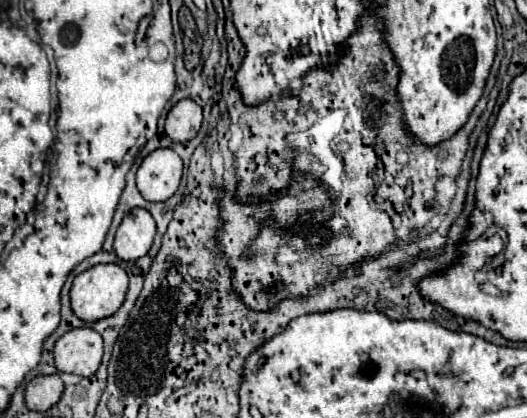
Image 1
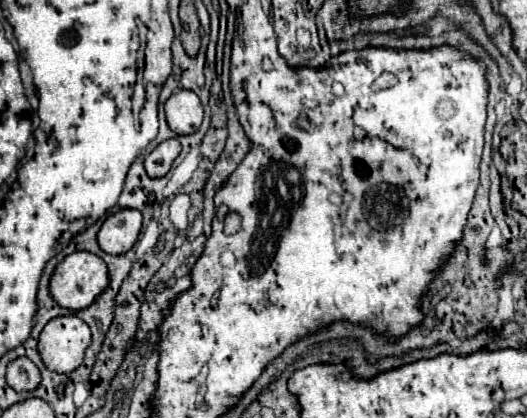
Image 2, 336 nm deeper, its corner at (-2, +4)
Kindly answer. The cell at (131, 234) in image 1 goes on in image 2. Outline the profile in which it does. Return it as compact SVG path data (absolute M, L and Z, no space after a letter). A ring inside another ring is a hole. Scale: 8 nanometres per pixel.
M118 210L102 224L98 232L98 244L106 254L124 254L136 244L140 228L140 210Z

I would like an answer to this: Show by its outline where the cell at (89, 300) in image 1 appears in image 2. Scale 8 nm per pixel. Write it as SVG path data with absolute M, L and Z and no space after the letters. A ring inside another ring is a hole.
M74 252L58 264L50 280L50 294L62 308L84 310L108 284L106 262L100 256L92 252Z

